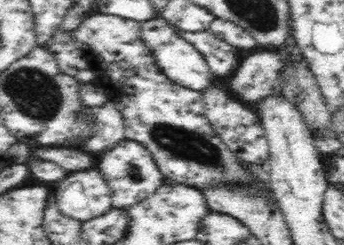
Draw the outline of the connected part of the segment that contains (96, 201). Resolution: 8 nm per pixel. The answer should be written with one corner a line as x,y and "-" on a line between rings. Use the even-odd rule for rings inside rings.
100,170
72,172
56,184
56,205
63,215
83,223
113,208
110,190

